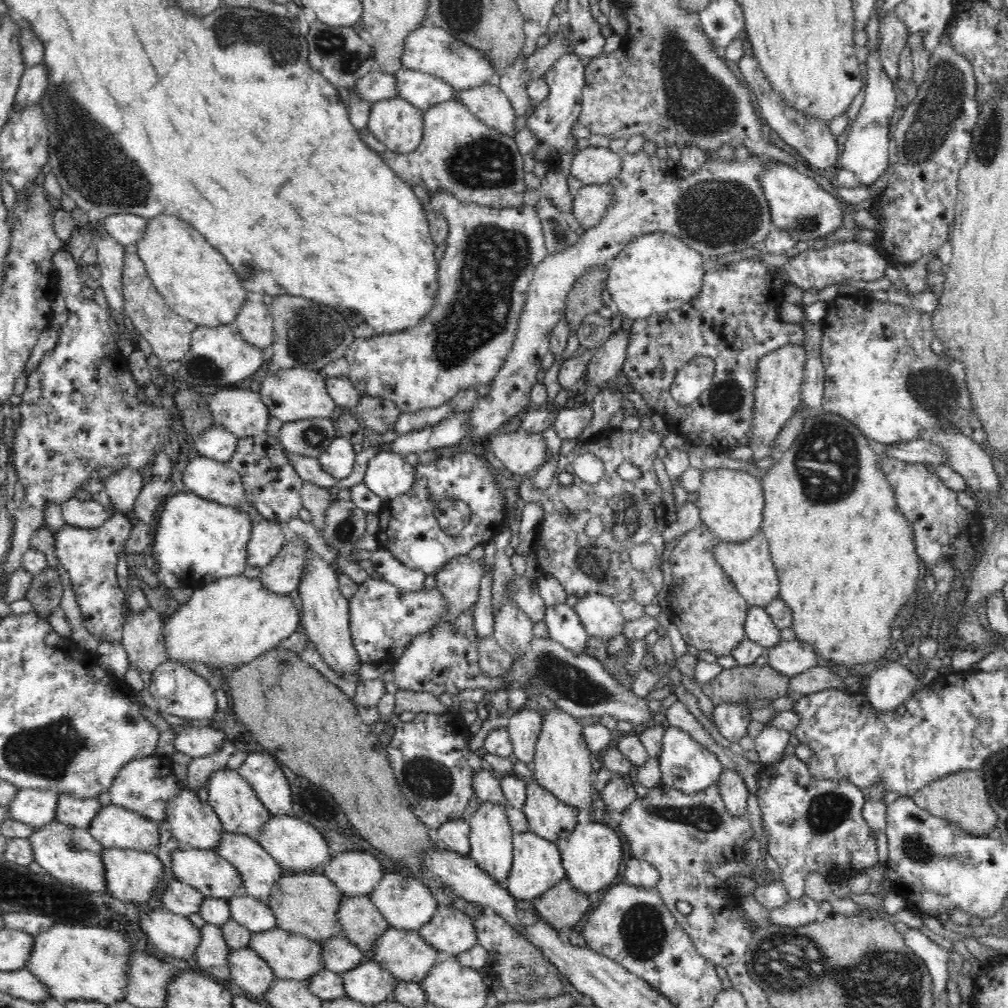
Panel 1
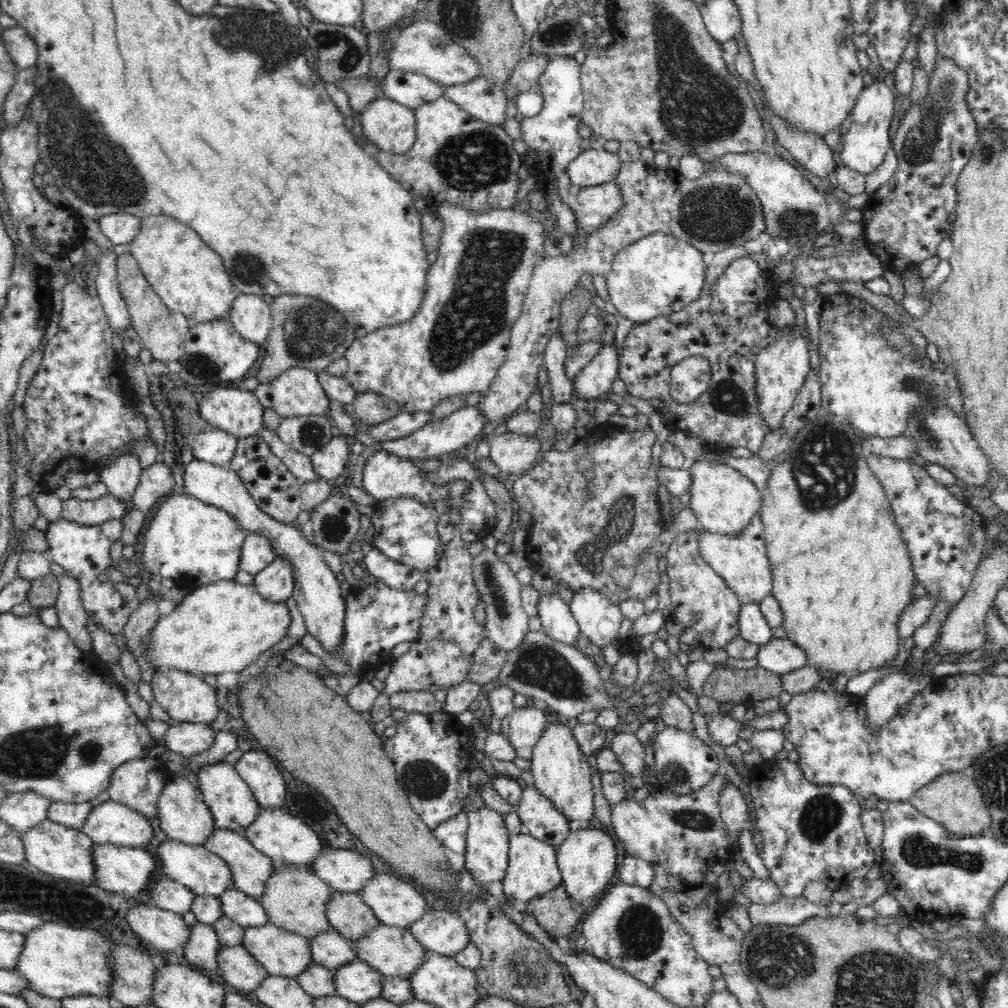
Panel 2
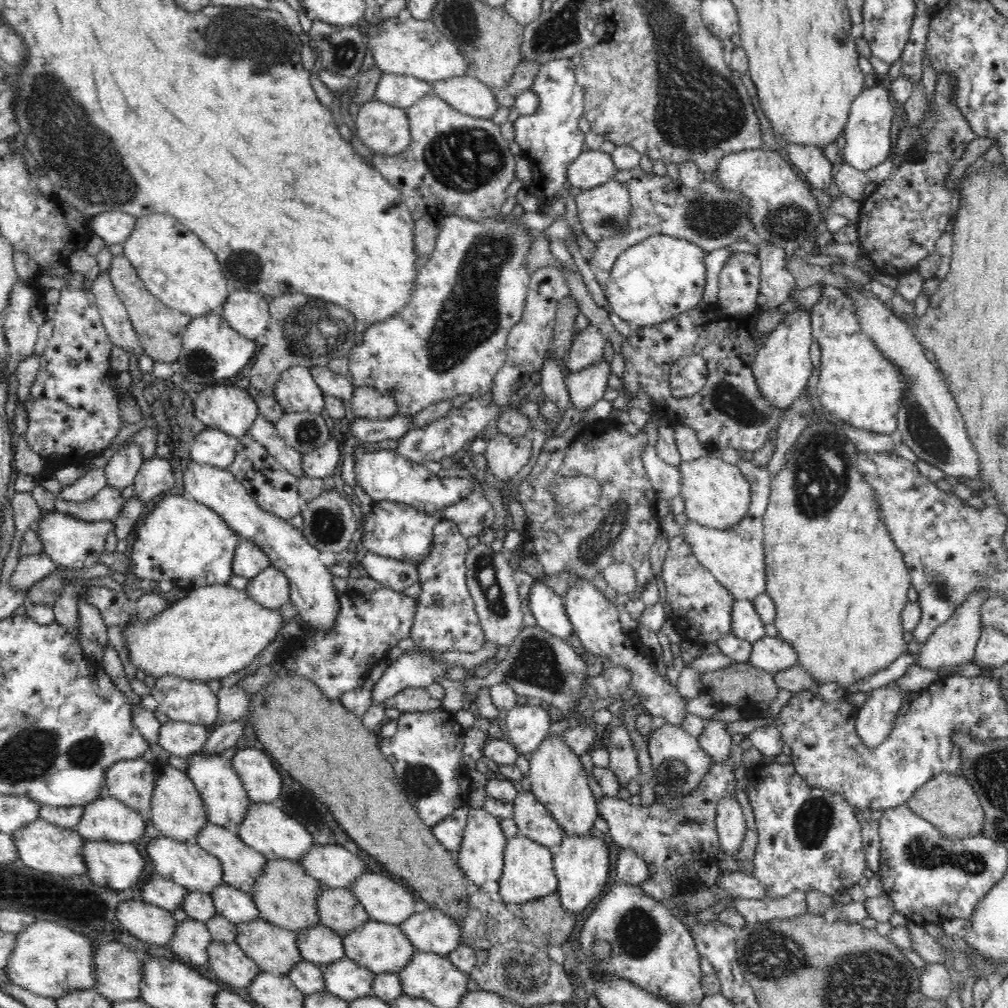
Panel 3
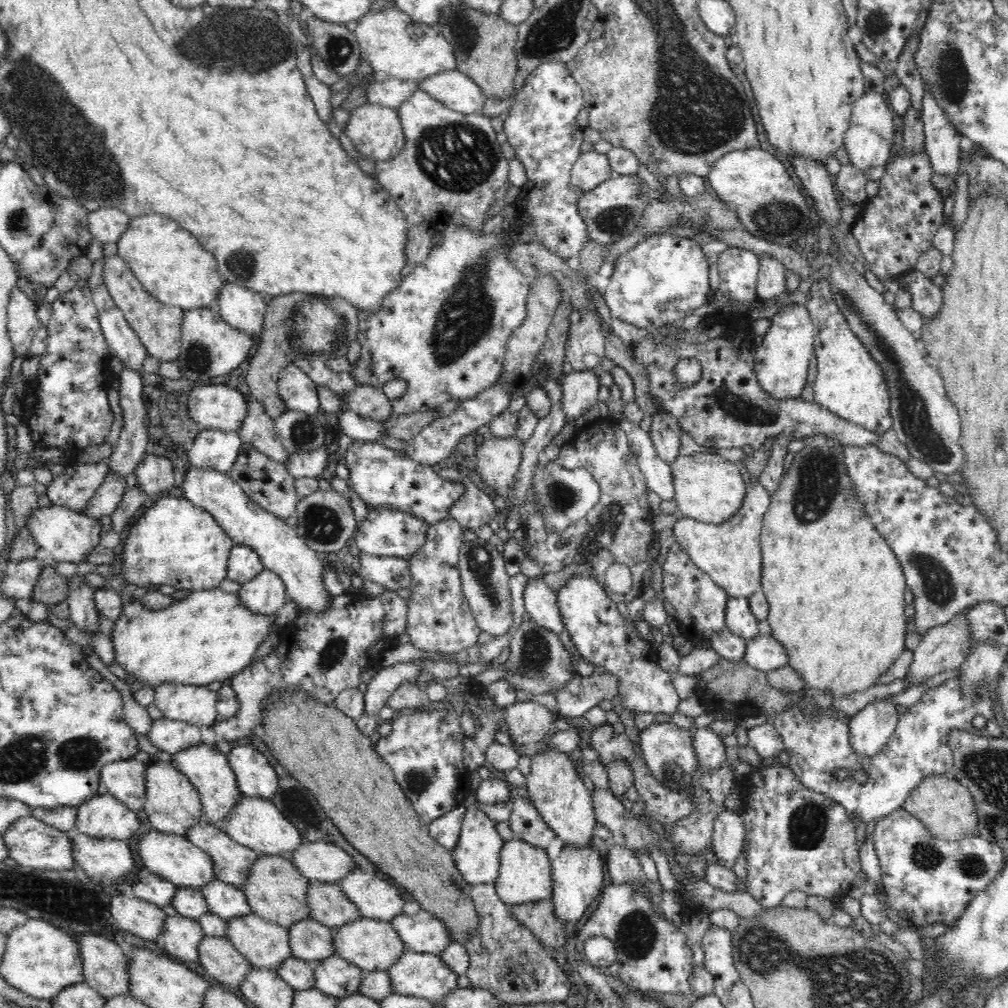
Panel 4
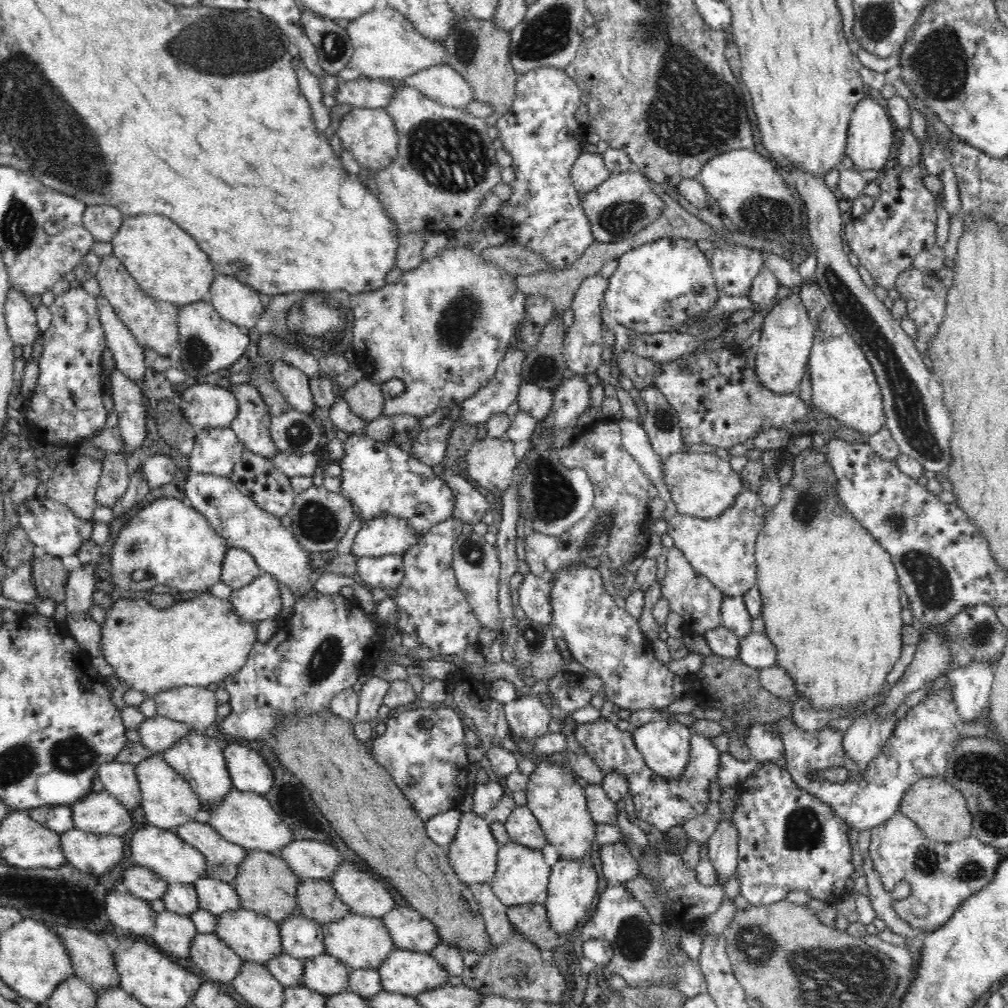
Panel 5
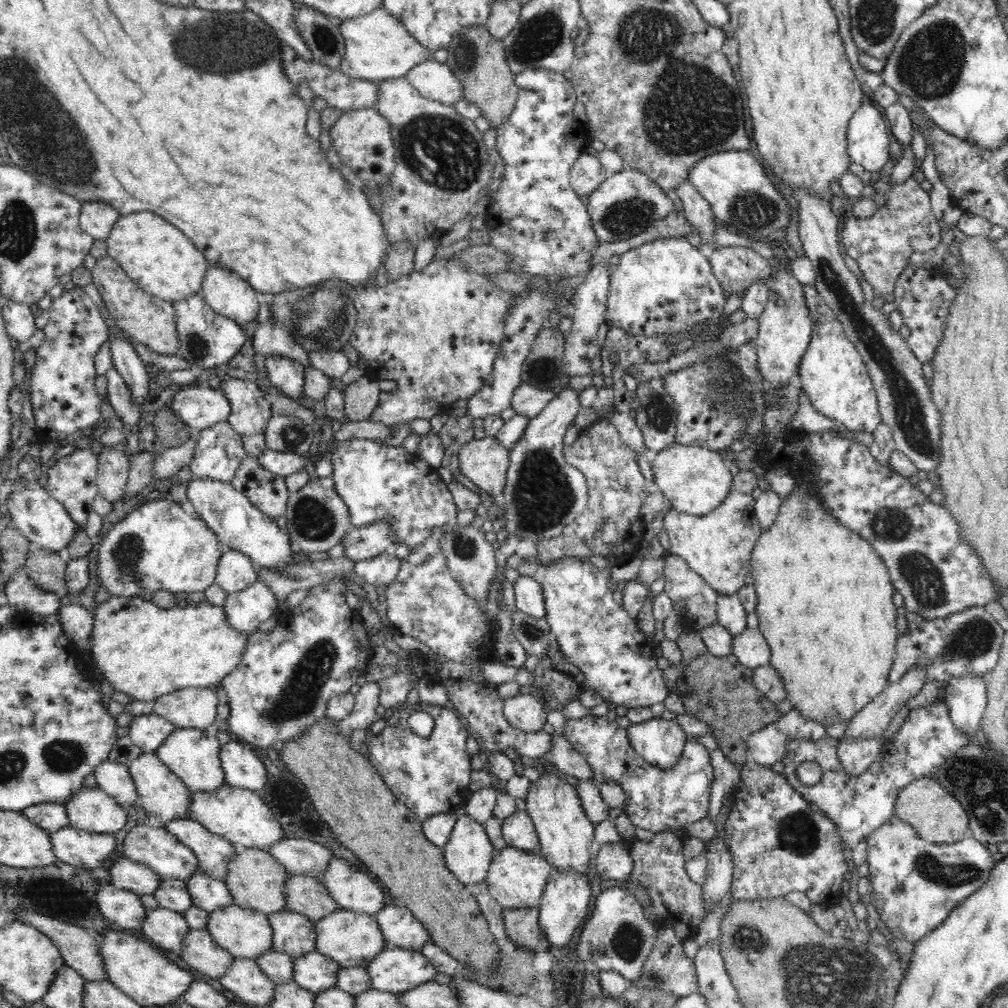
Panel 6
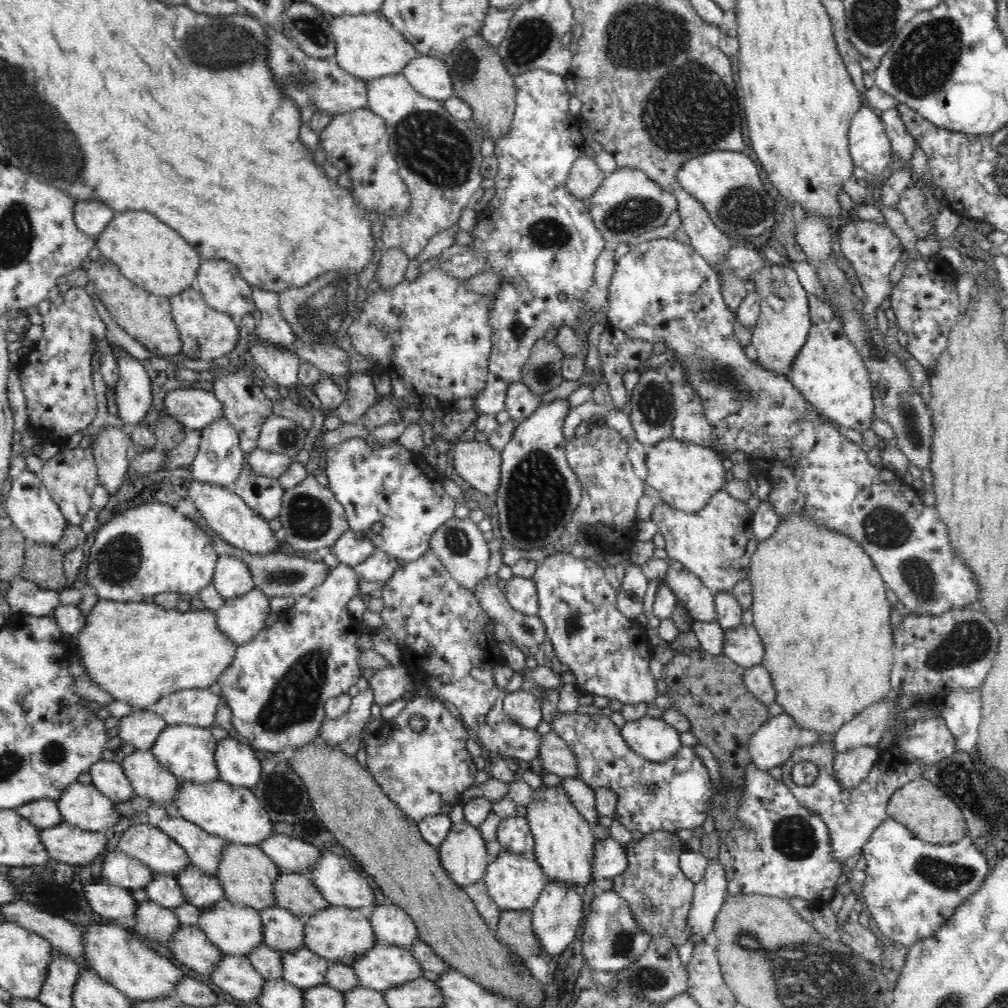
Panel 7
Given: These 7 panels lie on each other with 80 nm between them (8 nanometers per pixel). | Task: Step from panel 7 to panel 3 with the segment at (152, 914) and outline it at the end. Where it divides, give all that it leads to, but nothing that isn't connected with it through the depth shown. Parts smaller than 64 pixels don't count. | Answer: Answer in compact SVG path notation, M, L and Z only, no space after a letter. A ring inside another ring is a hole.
M187 918L183 922L176 921L174 934L170 938L170 950L175 960L186 964L208 964L206 946L212 942L206 923Z

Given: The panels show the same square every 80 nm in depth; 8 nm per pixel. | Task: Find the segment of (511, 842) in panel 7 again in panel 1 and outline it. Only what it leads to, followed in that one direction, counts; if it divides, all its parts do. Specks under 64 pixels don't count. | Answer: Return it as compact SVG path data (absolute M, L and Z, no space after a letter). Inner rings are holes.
M534 780L527 781L525 795L522 812L528 819L526 832L556 844L572 834L577 825L576 809L558 801L554 794L540 787Z

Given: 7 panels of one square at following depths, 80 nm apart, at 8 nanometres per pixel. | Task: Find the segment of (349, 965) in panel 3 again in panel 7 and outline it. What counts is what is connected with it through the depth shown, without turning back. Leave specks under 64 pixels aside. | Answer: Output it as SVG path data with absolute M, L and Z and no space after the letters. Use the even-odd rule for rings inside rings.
M306 946L296 950L280 951L280 957L282 979L301 989L324 985L324 974L330 963L325 958L314 954Z

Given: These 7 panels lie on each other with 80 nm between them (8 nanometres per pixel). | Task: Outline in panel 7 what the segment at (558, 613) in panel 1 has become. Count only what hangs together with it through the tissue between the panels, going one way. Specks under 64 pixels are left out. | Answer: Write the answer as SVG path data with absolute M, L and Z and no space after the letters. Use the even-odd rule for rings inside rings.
M512 575L505 582L504 596L514 610L525 615L538 614L538 595L532 579Z

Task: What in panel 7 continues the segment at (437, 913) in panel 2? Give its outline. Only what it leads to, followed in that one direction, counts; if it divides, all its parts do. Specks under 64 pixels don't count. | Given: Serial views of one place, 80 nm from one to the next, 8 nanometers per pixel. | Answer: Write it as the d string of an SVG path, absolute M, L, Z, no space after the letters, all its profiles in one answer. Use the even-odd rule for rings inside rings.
M394 903L375 905L367 911L367 916L377 942L409 948L418 941L418 929L414 921Z

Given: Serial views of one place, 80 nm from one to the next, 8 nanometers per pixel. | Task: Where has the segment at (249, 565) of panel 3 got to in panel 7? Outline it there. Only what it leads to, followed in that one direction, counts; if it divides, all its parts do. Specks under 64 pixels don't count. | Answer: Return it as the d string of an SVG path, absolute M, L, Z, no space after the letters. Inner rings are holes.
M228 555L218 557L212 583L224 601L240 598L255 588L250 569Z

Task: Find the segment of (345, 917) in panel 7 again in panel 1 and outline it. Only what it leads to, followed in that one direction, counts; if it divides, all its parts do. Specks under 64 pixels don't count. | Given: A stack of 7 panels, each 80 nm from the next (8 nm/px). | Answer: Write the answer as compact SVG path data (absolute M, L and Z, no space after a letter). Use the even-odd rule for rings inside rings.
M388 926L380 936L376 936L367 960L388 970L395 979L418 983L430 966L434 966L436 952L420 938L418 931Z

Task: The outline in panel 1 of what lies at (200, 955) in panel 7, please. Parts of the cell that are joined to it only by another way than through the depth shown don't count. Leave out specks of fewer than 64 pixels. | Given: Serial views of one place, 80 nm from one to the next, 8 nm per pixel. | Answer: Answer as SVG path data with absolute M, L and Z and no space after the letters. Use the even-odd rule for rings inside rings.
M250 947L228 950L230 982L235 982L247 996L260 997L272 984L276 976L268 963Z

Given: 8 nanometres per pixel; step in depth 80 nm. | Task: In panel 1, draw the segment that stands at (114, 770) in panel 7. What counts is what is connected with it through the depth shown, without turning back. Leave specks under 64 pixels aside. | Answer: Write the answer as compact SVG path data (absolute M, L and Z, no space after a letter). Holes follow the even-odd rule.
M152 754L147 758L131 761L120 770L112 786L109 788L111 802L128 810L141 814L159 824L164 821L164 808L170 798L176 796L182 783L172 770L172 762L166 755Z

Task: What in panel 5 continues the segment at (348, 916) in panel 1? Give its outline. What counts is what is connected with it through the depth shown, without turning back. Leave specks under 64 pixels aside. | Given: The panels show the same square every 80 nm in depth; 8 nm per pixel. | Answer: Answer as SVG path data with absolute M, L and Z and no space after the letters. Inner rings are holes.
M298 878L296 905L300 914L312 921L326 924L347 916L349 906L342 902L327 880Z

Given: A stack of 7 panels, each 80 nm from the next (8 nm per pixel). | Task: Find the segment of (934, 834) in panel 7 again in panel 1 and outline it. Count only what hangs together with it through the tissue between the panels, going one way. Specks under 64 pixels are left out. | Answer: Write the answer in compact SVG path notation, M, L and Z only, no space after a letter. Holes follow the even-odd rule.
M967 769L941 777L917 790L911 799L918 807L971 835L988 835L998 822L998 815L994 813L994 809L988 802L986 784L984 784L980 769L977 771Z

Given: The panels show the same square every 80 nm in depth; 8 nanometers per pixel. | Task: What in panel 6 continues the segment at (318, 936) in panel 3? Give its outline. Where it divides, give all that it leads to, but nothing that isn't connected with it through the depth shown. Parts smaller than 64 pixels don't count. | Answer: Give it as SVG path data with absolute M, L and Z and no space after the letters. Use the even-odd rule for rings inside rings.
M288 911L274 912L266 915L272 927L272 950L289 954L291 957L316 951L316 933L312 932L312 921L302 914Z

